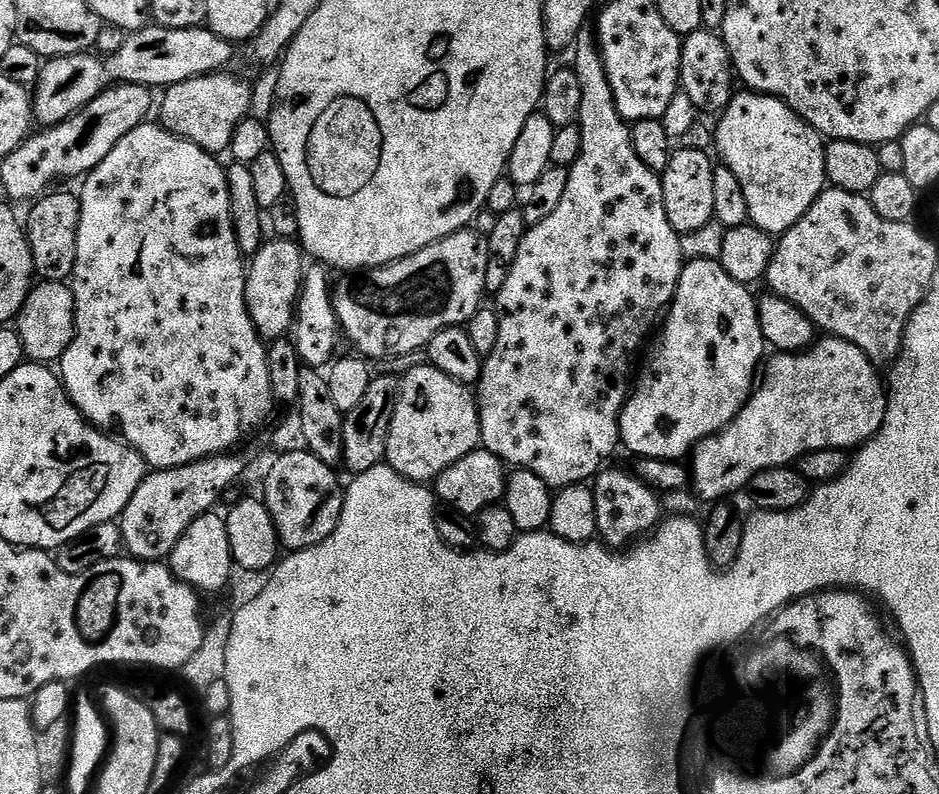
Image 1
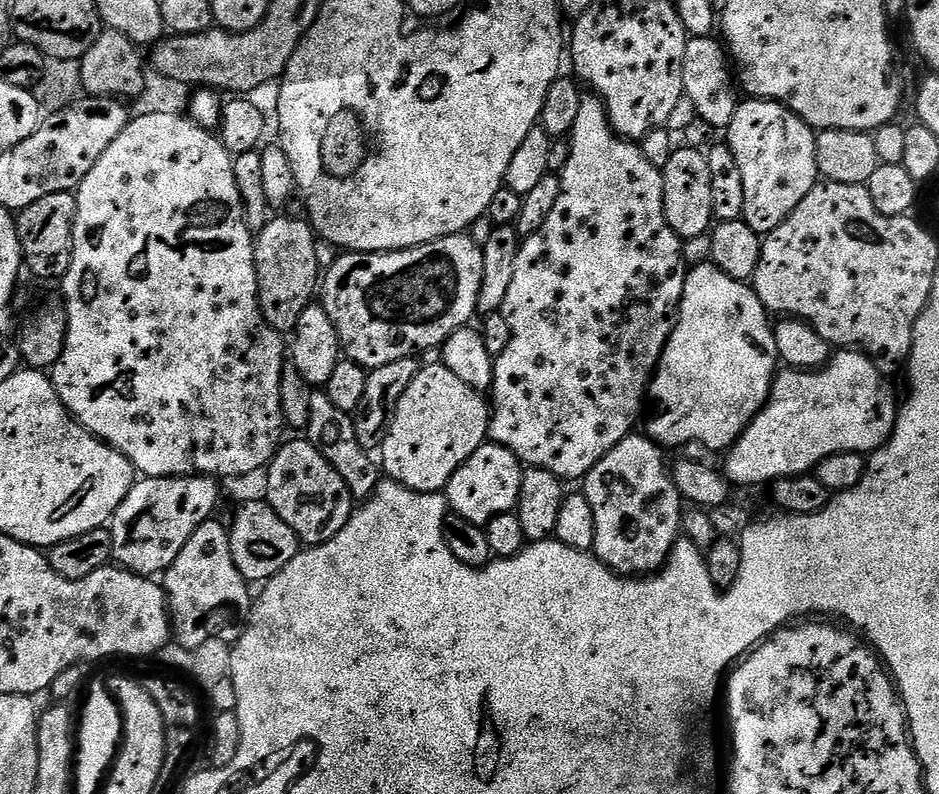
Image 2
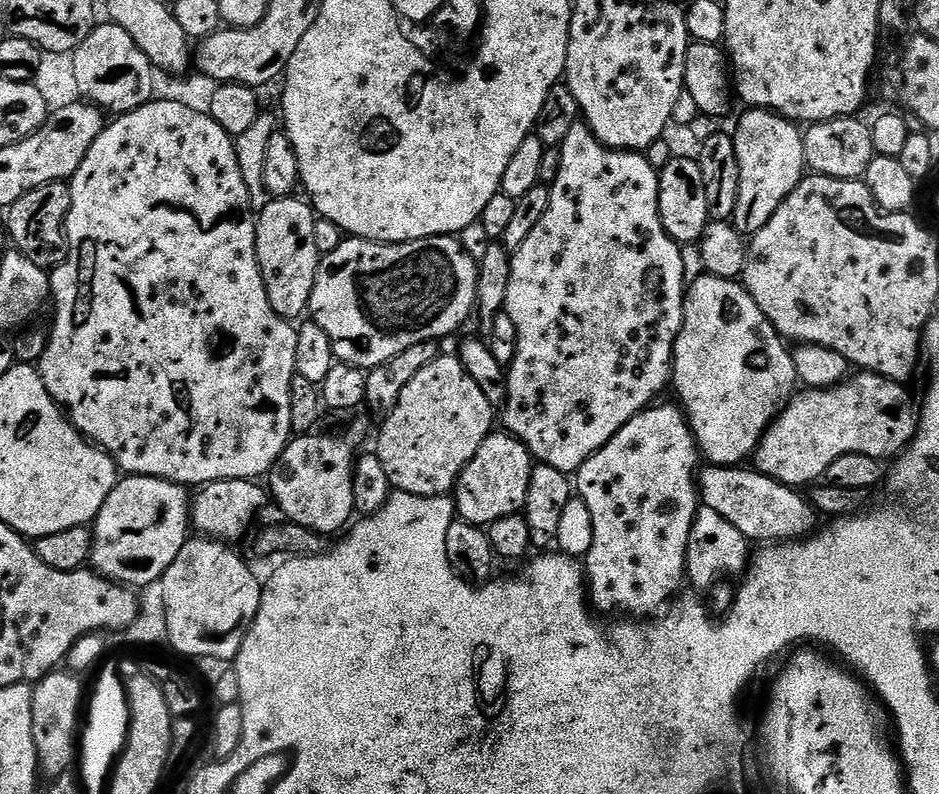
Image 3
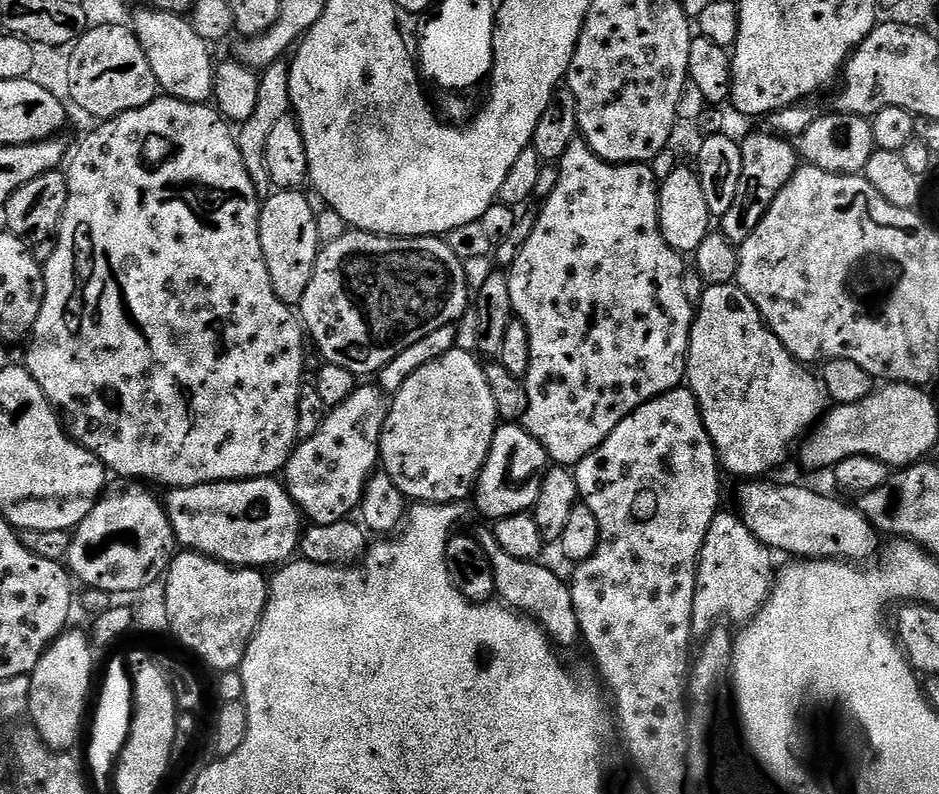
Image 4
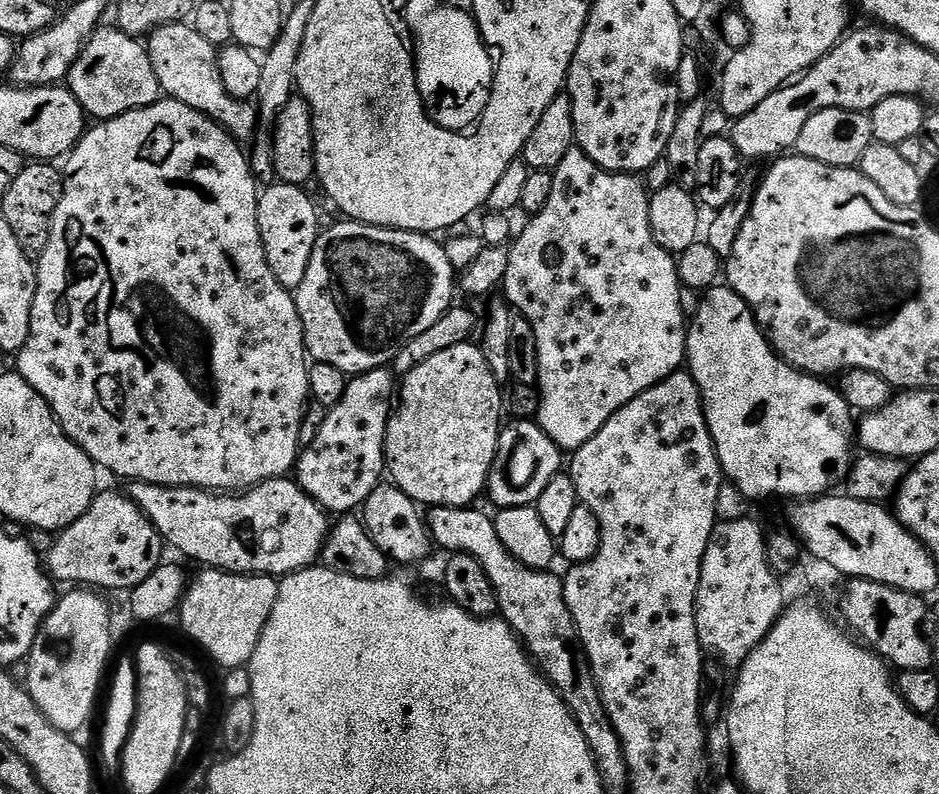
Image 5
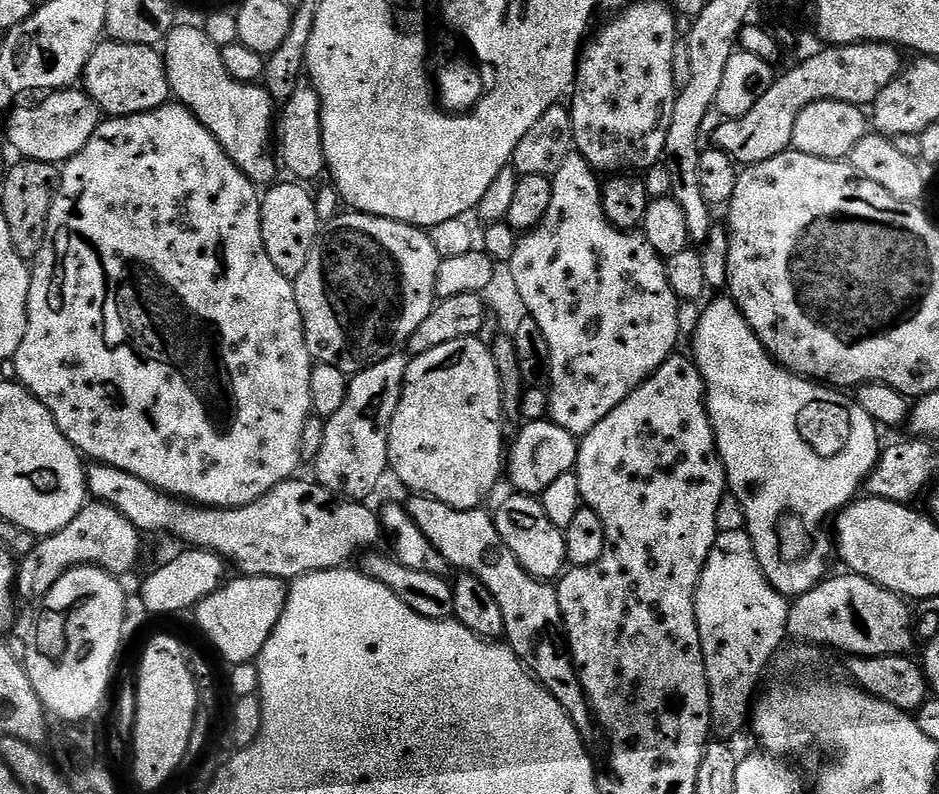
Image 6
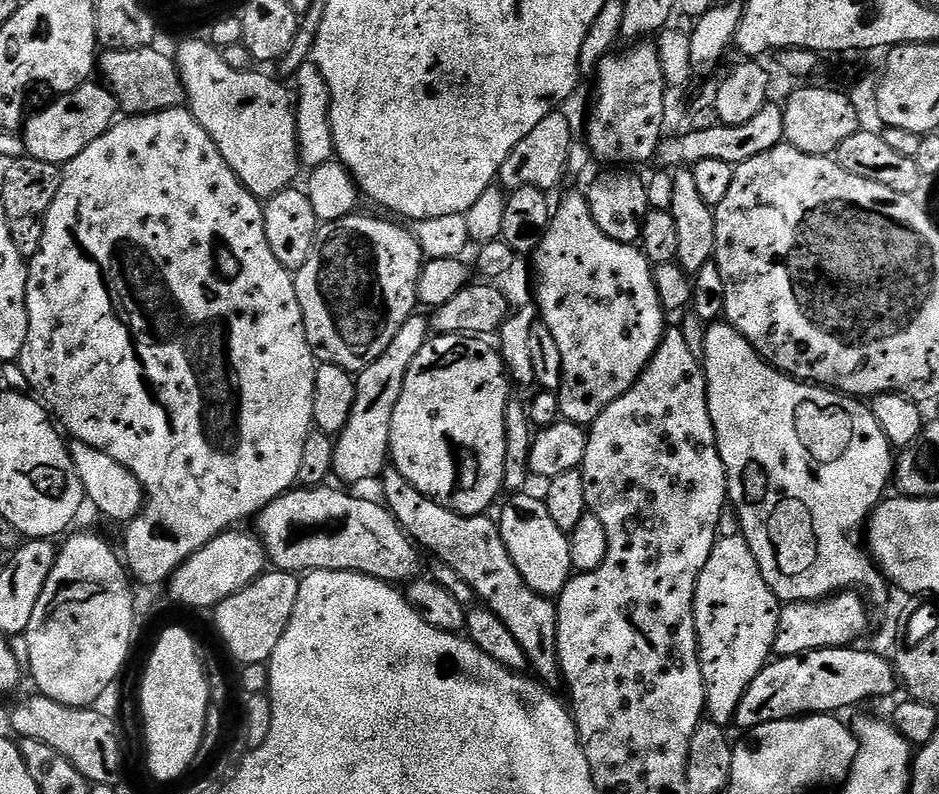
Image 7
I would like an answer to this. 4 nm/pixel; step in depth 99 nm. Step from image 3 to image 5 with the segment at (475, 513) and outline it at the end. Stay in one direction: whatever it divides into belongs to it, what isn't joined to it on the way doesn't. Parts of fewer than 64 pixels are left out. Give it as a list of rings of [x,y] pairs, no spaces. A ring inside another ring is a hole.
[[[516,420],[500,433],[498,450],[494,454],[492,469],[488,475],[486,496],[496,503],[497,509],[535,505],[537,498],[546,490],[550,478],[561,475],[562,450],[532,420]]]

